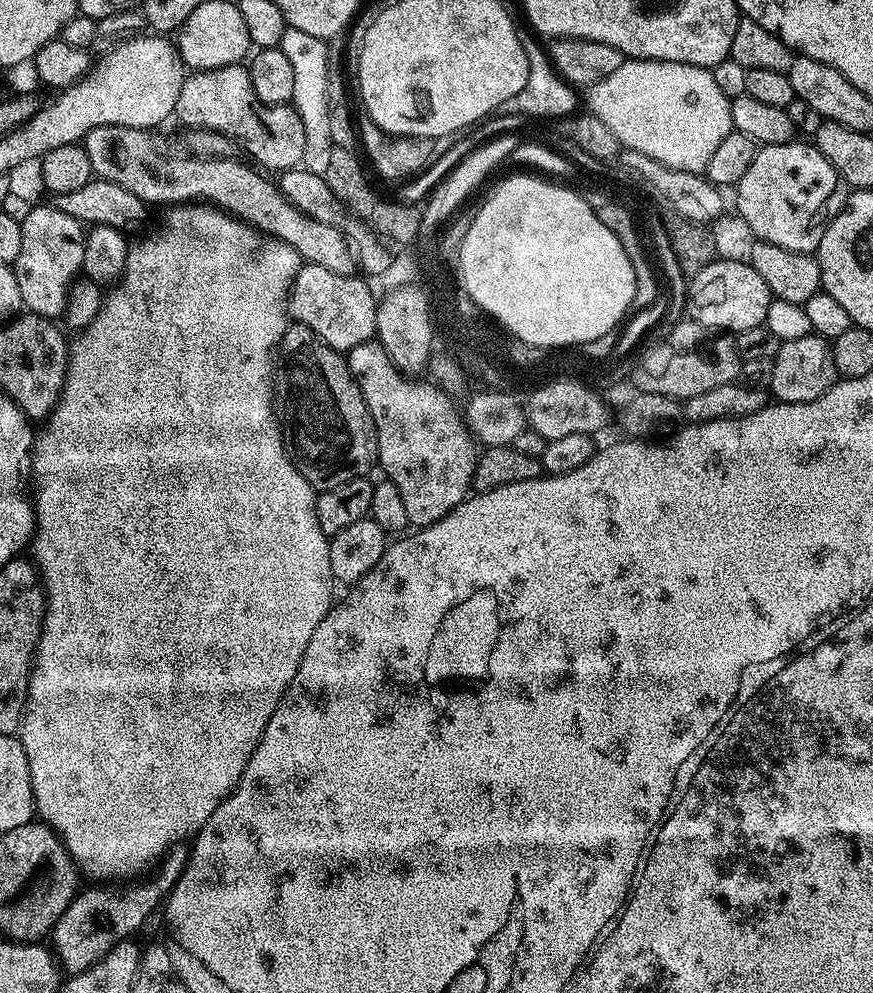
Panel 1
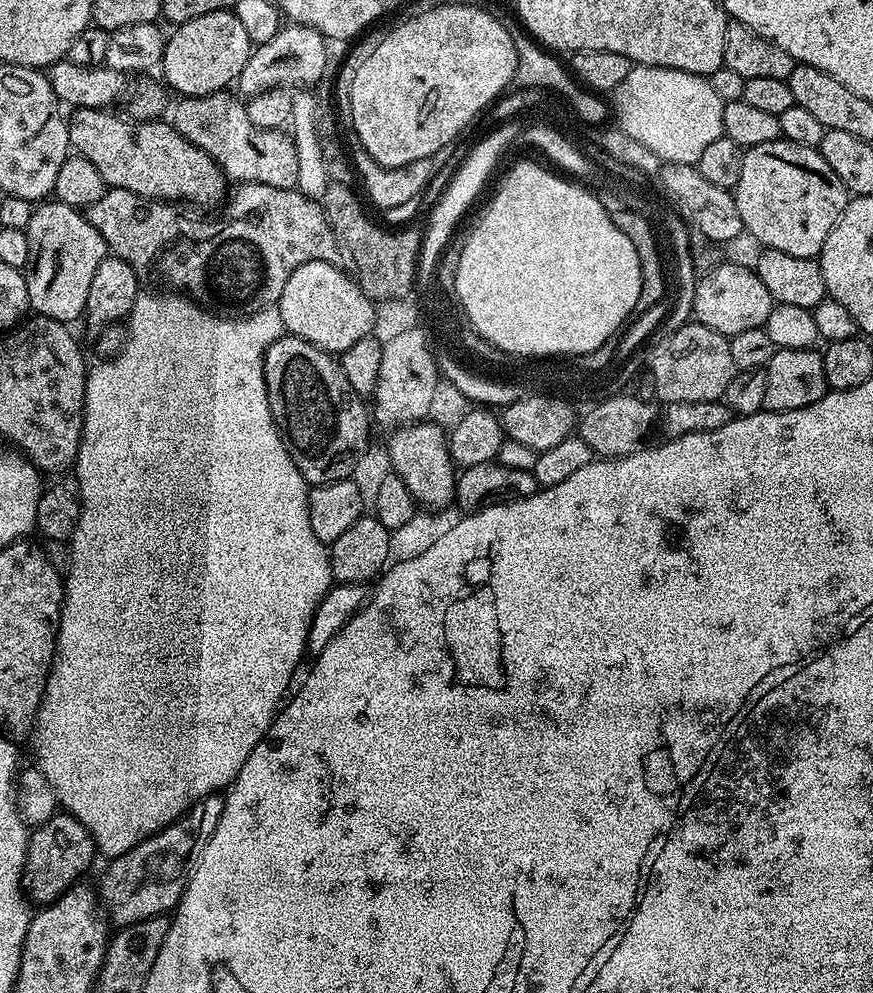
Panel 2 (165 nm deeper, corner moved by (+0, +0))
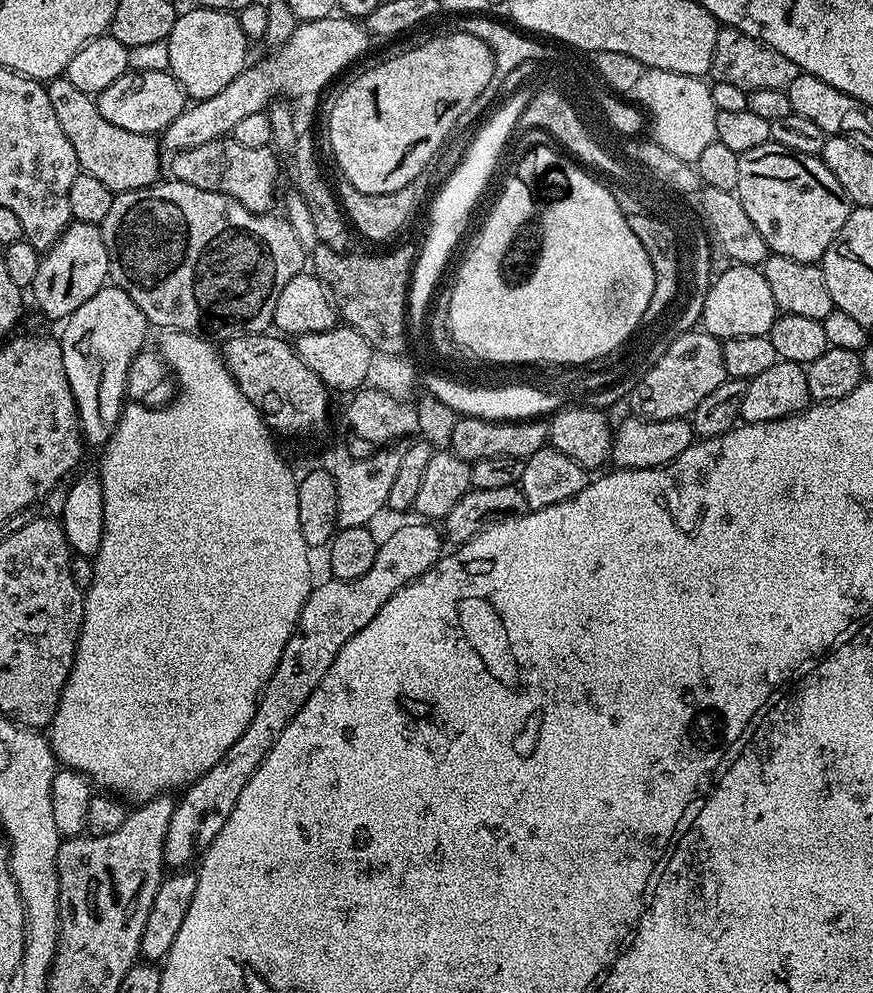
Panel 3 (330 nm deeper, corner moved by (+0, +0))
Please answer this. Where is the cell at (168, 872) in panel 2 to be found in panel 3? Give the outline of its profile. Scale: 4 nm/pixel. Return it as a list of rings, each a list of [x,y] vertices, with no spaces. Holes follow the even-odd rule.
[[[428,522],[419,523],[404,524],[401,528],[394,529],[385,540],[383,537],[379,541],[380,549],[374,558],[374,566],[370,566],[370,570],[366,570],[362,578],[353,580],[328,578],[325,584],[317,583],[313,587],[306,598],[306,606],[302,606],[302,614],[298,618],[294,634],[290,634],[290,642],[286,642],[286,650],[282,650],[282,658],[278,658],[278,666],[274,674],[264,685],[264,692],[260,695],[260,701],[254,710],[254,718],[250,718],[250,726],[246,726],[246,734],[242,734],[242,738],[238,738],[238,742],[234,742],[234,746],[230,746],[230,750],[226,750],[226,754],[222,754],[222,758],[218,758],[218,762],[214,762],[214,766],[210,766],[208,772],[203,772],[193,784],[183,789],[181,796],[184,797],[179,797],[170,826],[166,830],[164,863],[169,869],[180,870],[191,865],[188,863],[192,859],[195,861],[198,853],[203,854],[210,846],[210,842],[214,842],[218,830],[226,826],[226,818],[230,818],[230,810],[234,810],[234,802],[238,802],[238,794],[242,794],[242,786],[246,786],[246,782],[254,778],[254,770],[262,766],[266,754],[270,754],[274,742],[278,742],[278,734],[282,734],[282,730],[290,726],[294,714],[302,710],[306,698],[310,698],[310,694],[314,694],[322,678],[326,678],[334,658],[338,658],[340,647],[350,642],[350,638],[354,638],[354,634],[358,634],[362,626],[367,626],[373,620],[374,614],[378,614],[378,610],[382,610],[382,606],[390,602],[390,598],[399,588],[426,574],[426,570],[430,570],[440,561],[446,548],[441,529],[431,528],[433,525]]]

